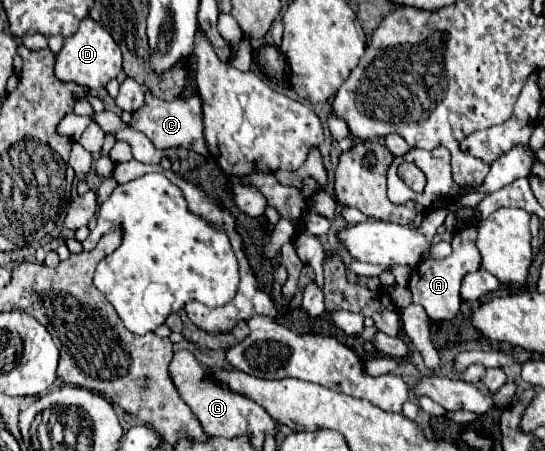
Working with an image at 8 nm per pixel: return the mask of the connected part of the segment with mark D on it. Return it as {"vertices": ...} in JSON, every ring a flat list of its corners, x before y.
{"vertices":[[89,16,81,20,77,32,65,38,61,52,57,54,55,62,55,76,63,82,77,82,81,86,89,86,89,90,103,88,111,78,121,72,121,48,113,40,113,36]]}

